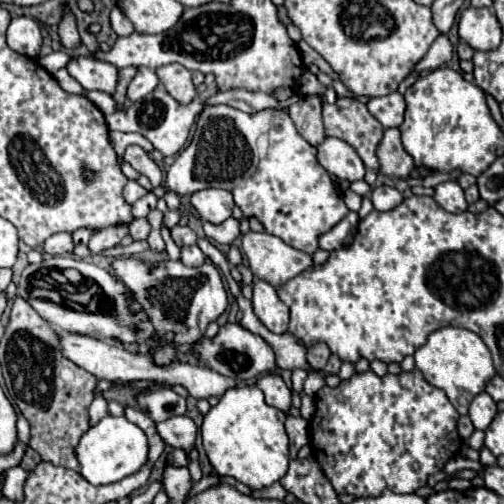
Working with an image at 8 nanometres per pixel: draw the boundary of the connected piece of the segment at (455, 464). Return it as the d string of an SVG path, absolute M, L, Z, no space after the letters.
M457 456L455 458L450 459L446 463L445 467L443 468L443 471L448 475L451 475L464 469L470 469L478 473L482 473L484 468L485 466L482 465L480 461L472 461L467 458Z

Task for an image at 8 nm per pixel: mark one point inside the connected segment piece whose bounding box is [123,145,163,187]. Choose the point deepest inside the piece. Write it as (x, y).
(135, 156)

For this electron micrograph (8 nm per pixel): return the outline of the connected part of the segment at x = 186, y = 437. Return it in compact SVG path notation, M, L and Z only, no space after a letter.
M181 415L181 417L169 417L169 421L159 421L157 433L169 447L181 447L189 451L195 443L197 427L189 417Z

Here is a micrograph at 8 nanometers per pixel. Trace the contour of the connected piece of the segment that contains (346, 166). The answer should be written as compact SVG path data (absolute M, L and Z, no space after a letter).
M327 137L321 145L317 145L317 159L319 163L339 179L345 181L357 181L365 175L365 165L357 151L335 137Z

